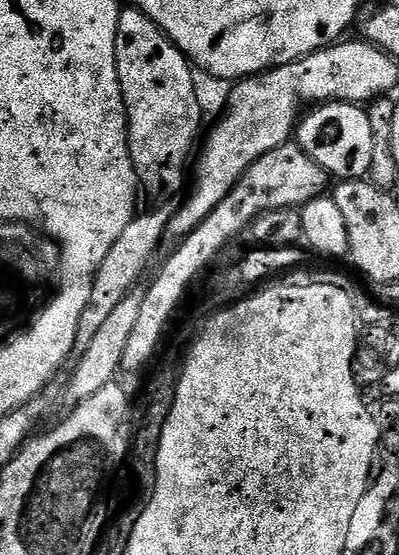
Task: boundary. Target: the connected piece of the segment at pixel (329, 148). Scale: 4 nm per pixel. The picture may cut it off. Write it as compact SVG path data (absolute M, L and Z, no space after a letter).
M324 102L308 109L297 126L297 144L332 179L366 179L373 168L375 129L371 115L354 102Z

